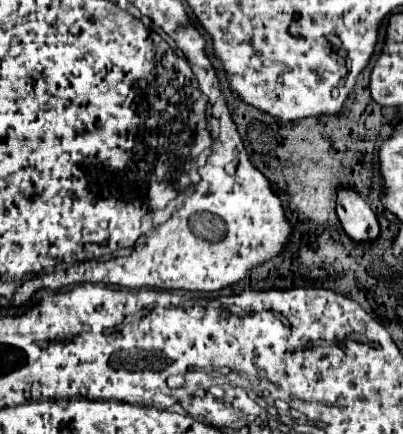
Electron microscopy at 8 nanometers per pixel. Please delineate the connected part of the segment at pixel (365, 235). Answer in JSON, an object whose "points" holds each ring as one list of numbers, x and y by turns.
{"points":[[341,189,337,195,337,215,345,233,357,241,375,241,381,233,377,215,371,211,367,201,349,189]]}

